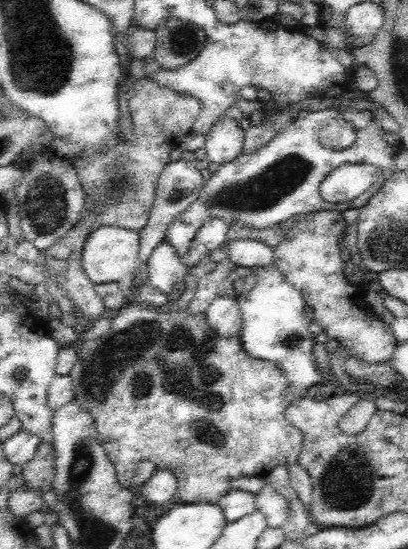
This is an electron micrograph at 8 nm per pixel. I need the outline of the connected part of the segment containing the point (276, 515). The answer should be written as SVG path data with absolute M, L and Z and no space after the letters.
M266 479L261 491L256 494L255 507L265 515L268 527L281 528L290 515L288 501L266 483Z

